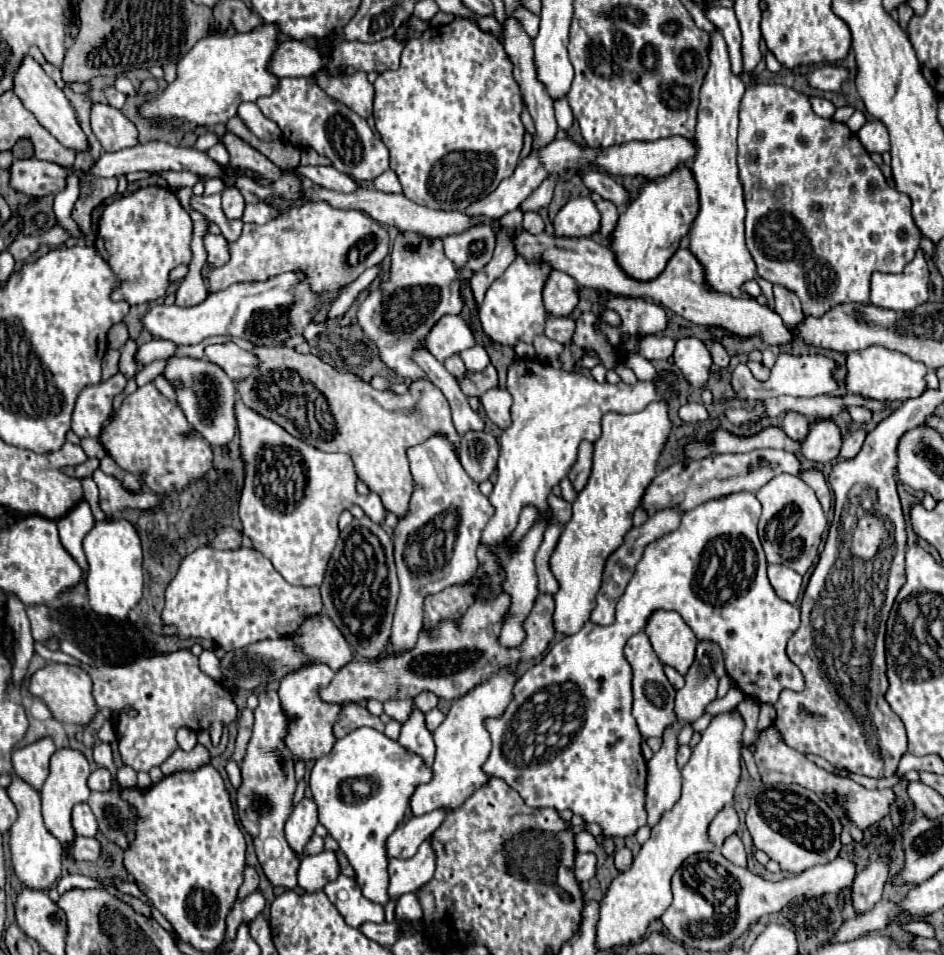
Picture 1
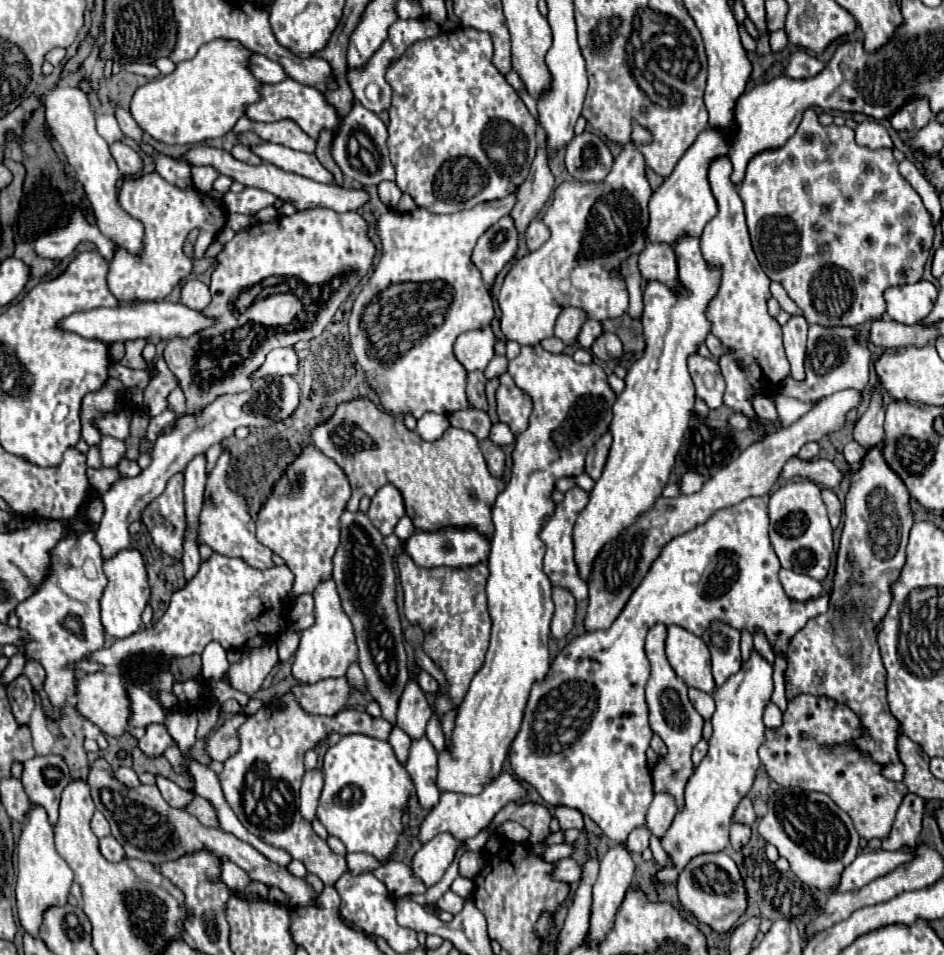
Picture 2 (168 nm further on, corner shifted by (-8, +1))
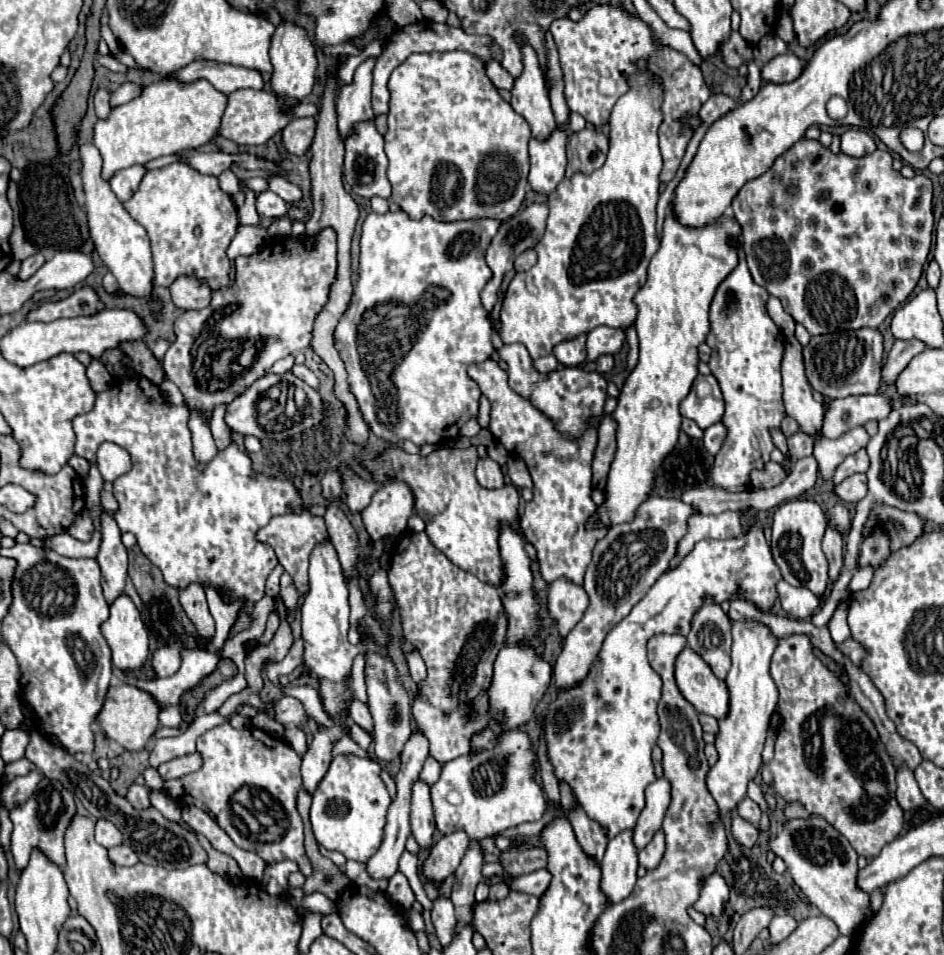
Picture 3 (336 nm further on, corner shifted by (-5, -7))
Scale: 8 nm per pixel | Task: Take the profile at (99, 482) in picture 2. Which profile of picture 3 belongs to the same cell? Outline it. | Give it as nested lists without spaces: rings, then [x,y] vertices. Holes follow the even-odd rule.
[[[105,482],[103,484],[103,490],[101,490],[101,504],[107,512],[115,512],[117,510],[117,500],[113,496],[113,484],[111,482]]]

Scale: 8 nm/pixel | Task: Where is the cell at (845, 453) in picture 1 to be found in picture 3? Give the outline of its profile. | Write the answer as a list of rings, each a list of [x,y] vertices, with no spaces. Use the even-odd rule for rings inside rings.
[[[913,338],[913,342],[901,342],[901,340],[895,340],[893,348],[889,350],[887,354],[887,362],[883,366],[883,372],[881,372],[881,386],[879,386],[879,392],[877,394],[883,394],[887,392],[887,388],[897,380],[897,376],[901,374],[901,370],[909,364],[909,360],[917,354],[921,354],[925,350],[925,342],[917,342],[917,338]]]

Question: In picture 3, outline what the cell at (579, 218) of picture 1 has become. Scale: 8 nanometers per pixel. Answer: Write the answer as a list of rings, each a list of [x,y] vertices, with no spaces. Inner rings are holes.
[[[647,72],[631,76],[629,84],[631,90],[617,100],[611,112],[609,154],[605,164],[589,176],[573,174],[561,180],[557,190],[549,194],[547,228],[535,246],[539,260],[531,270],[517,272],[505,292],[501,306],[501,340],[505,344],[527,346],[533,358],[551,354],[555,344],[575,338],[581,332],[587,334],[597,326],[627,328],[637,318],[633,298],[645,284],[647,266],[659,246],[655,206],[659,198],[659,172],[663,166],[657,138],[657,128],[661,124],[661,84]]]

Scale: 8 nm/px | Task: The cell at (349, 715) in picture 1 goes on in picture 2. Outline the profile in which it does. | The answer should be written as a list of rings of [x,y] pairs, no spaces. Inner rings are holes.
[[[288,694],[280,698],[280,714],[258,714],[258,722],[244,722],[238,728],[240,748],[236,754],[224,760],[224,768],[218,776],[222,792],[230,808],[242,826],[274,848],[282,848],[300,860],[308,872],[316,874],[326,886],[334,886],[336,880],[348,870],[346,860],[334,854],[326,840],[322,840],[300,814],[300,778],[304,776],[304,752],[314,748],[330,732],[340,734],[364,734],[378,740],[388,740],[392,726],[384,718],[370,718],[366,712],[342,710],[332,718],[304,714]]]

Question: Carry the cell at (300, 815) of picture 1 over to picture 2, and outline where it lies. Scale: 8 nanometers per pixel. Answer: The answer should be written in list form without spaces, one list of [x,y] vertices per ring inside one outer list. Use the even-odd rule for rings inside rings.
[[[314,768],[308,770],[302,778],[302,786],[300,786],[300,812],[304,814],[304,818],[308,822],[314,820],[316,816],[316,806],[318,806],[318,798],[322,792],[322,770]]]

